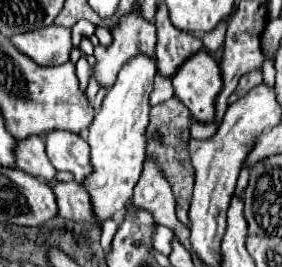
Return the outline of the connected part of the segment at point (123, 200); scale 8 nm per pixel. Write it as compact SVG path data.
M135 54L131 60L127 60L119 70L115 84L109 88L93 124L89 126L87 142L91 146L91 164L95 170L91 176L87 176L85 188L91 194L95 216L101 222L105 222L115 212L125 208L141 176L147 150L145 130L149 126L149 110L151 110L149 94L153 90L155 72L157 72L155 58L147 54Z

